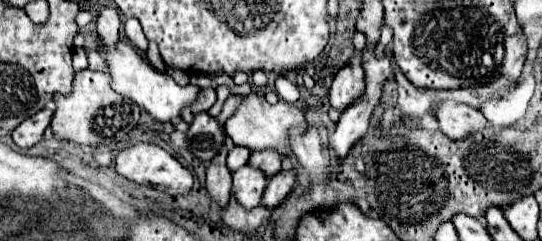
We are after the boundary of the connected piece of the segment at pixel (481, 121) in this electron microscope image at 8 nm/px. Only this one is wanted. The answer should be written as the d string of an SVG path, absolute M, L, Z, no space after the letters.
M443 102L437 106L437 122L443 134L451 140L465 140L489 126L487 118L479 110L459 102Z

